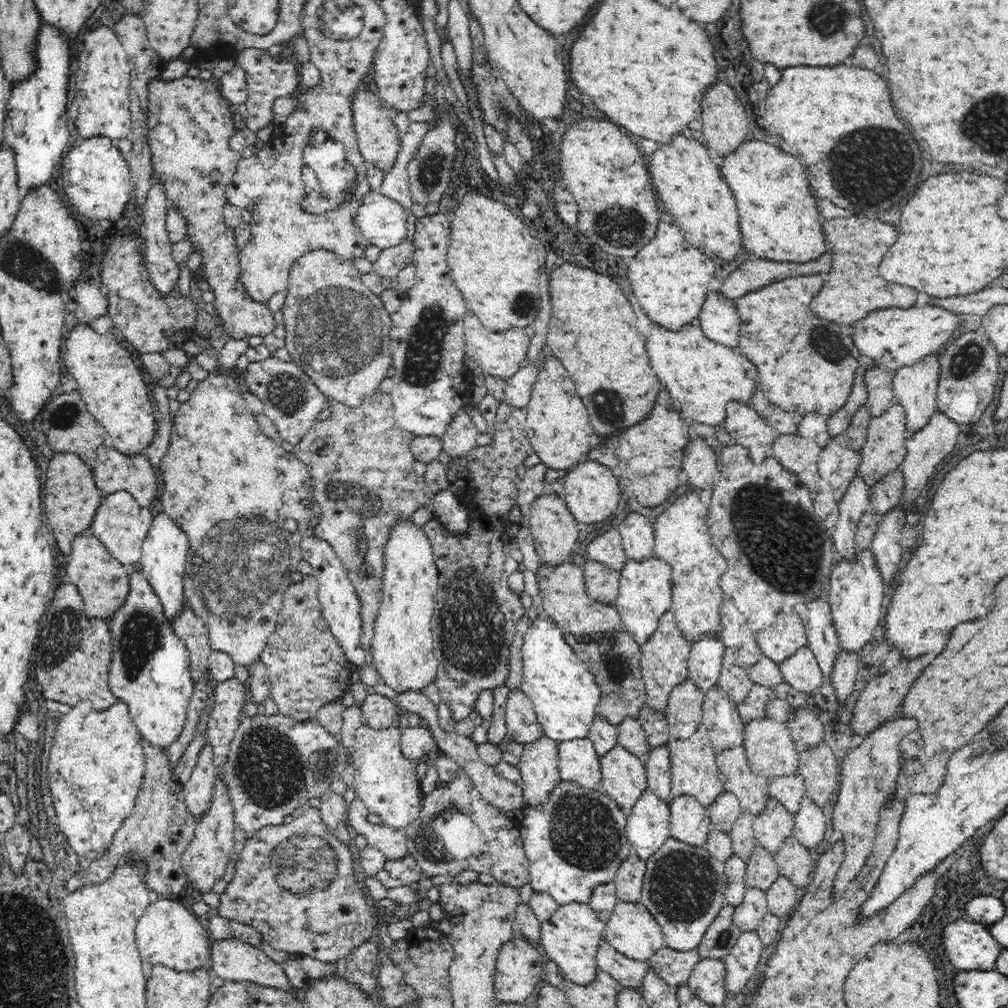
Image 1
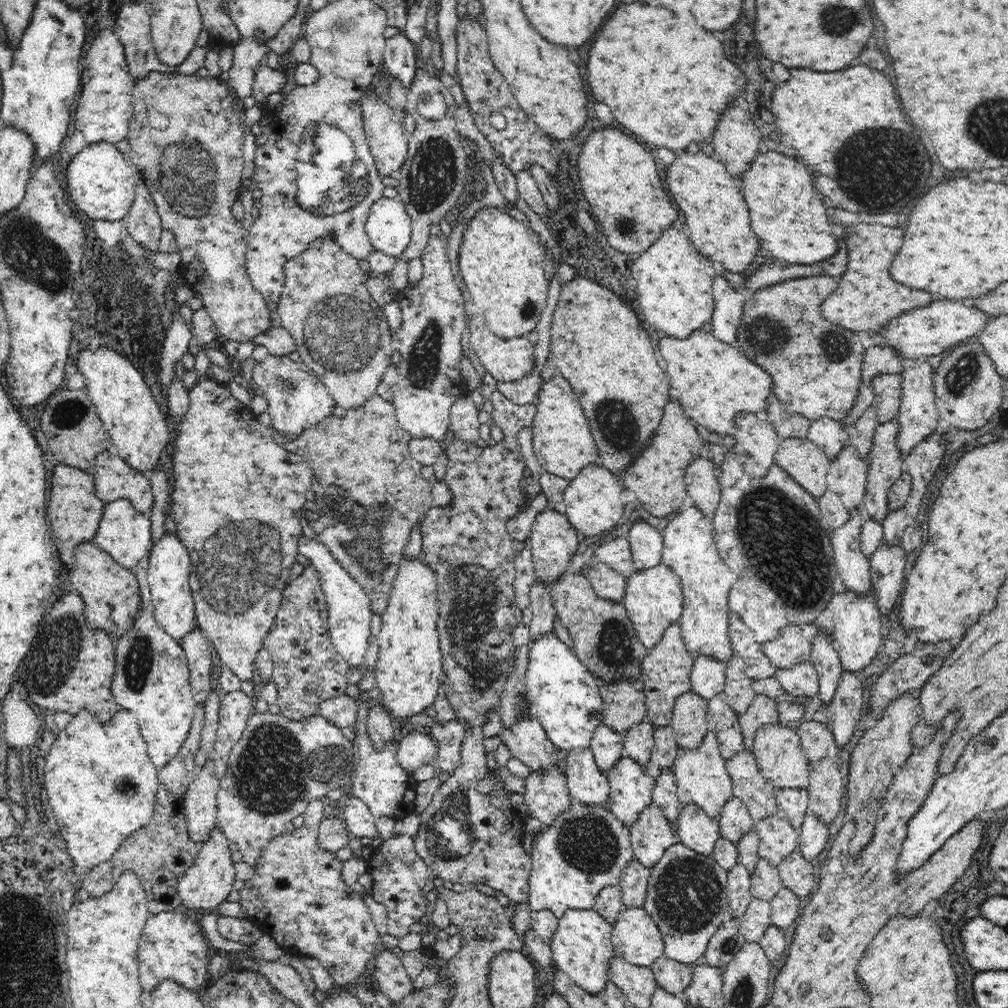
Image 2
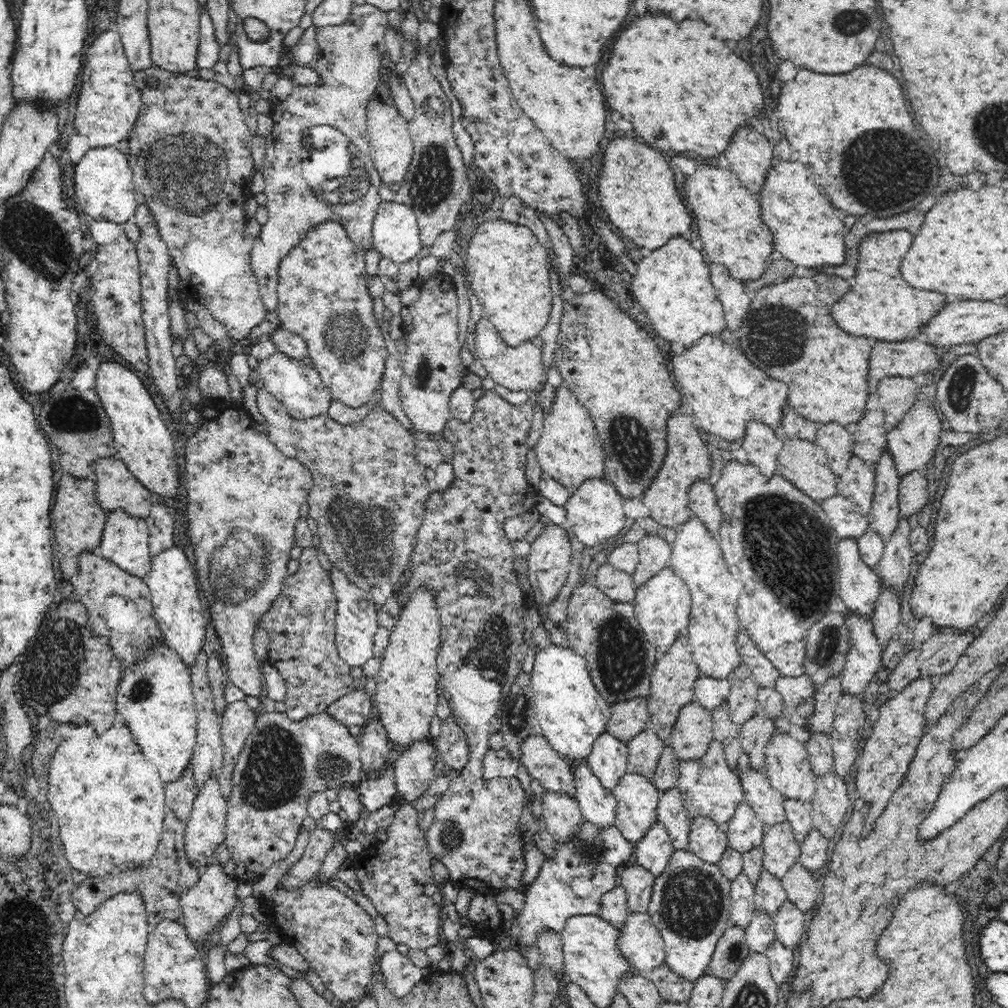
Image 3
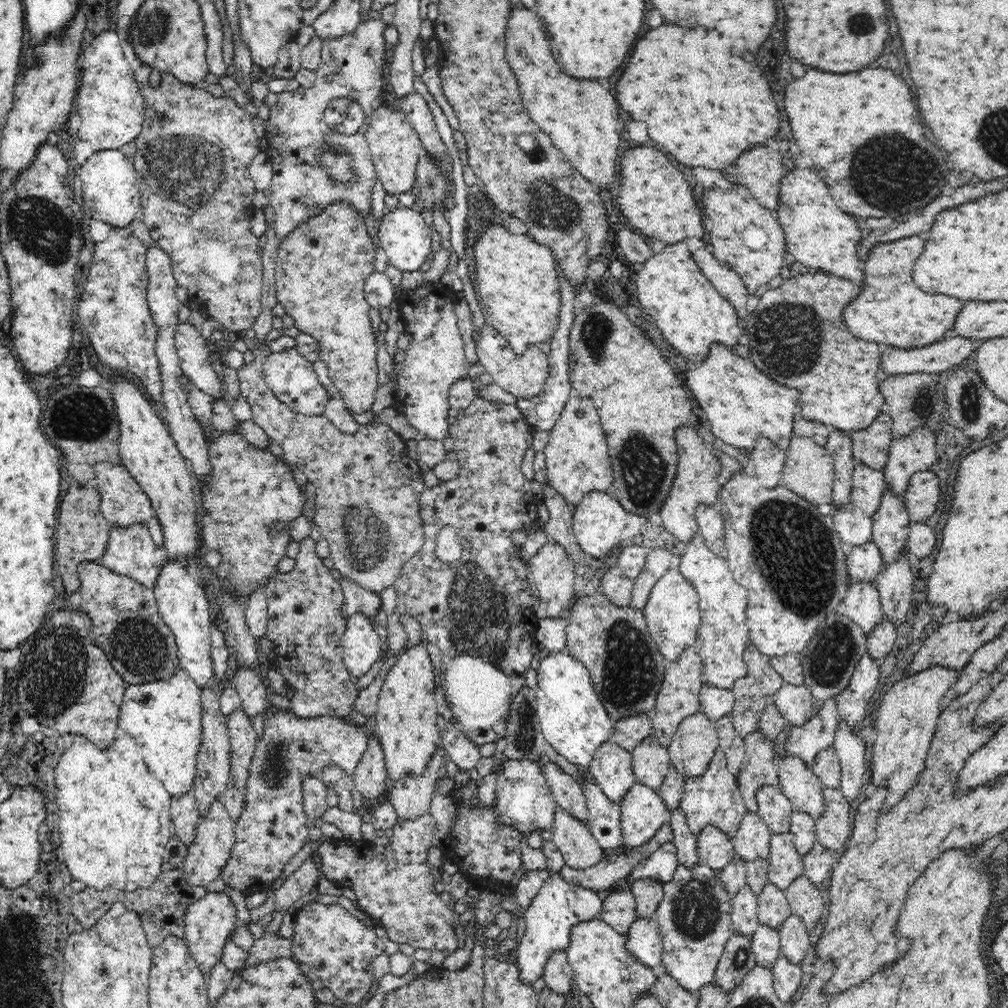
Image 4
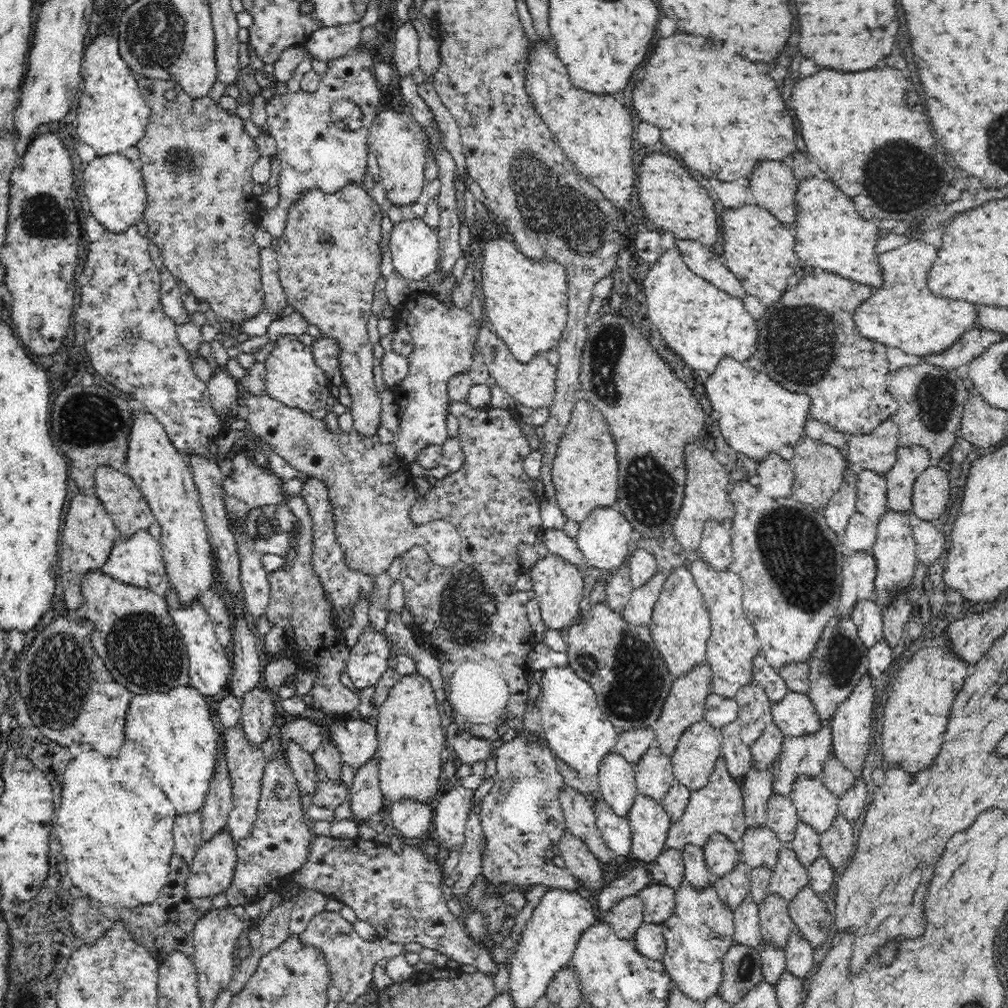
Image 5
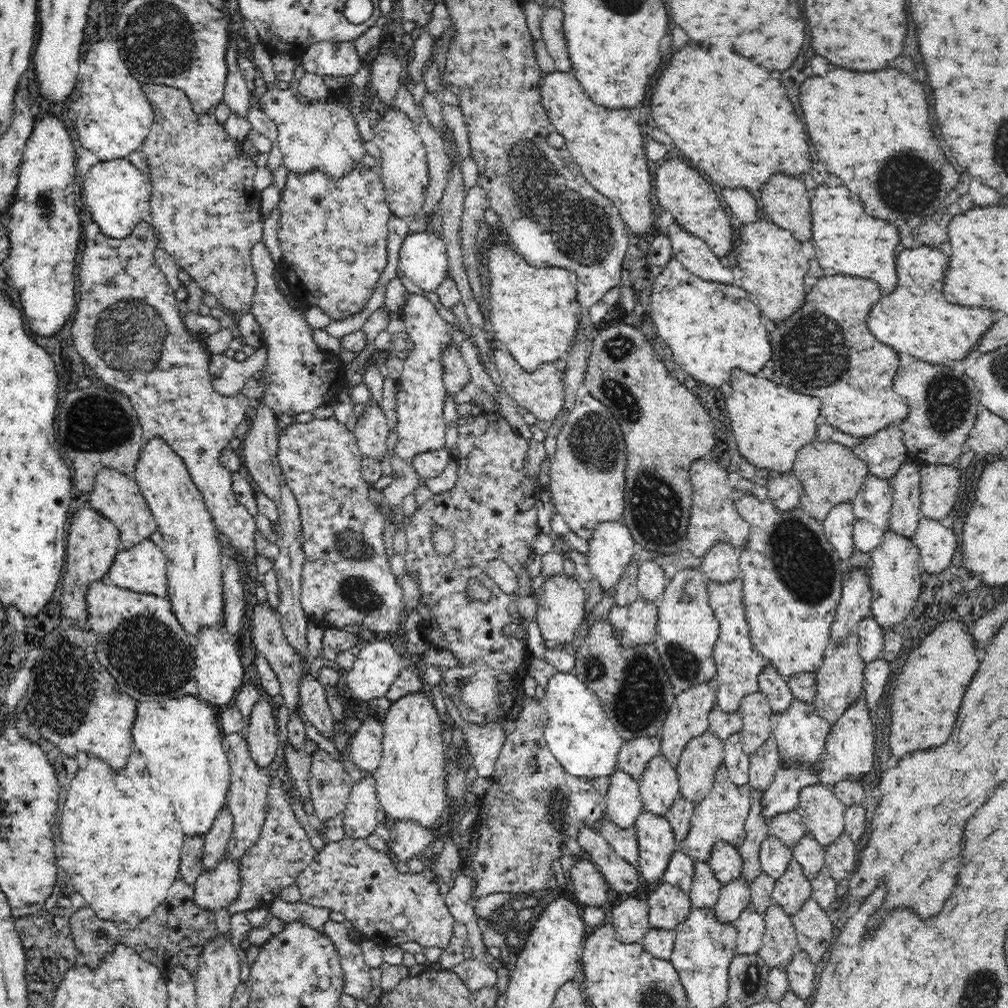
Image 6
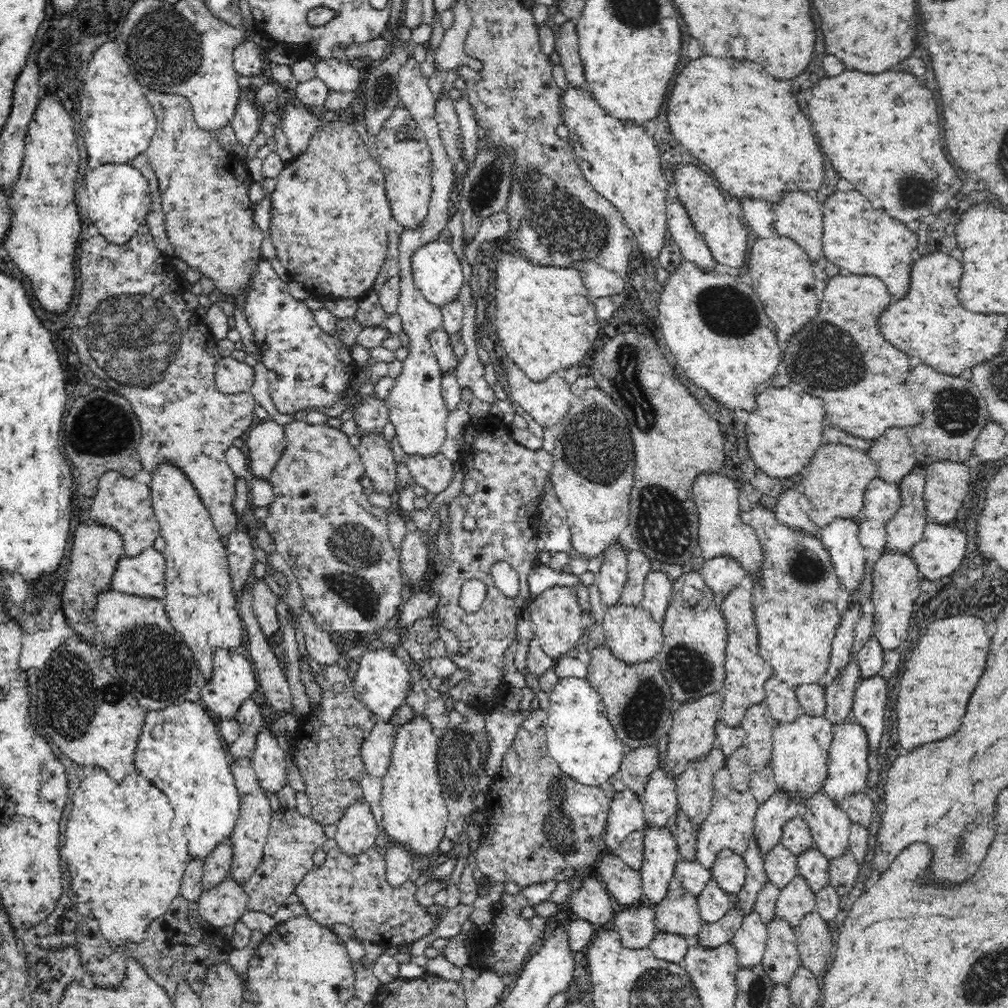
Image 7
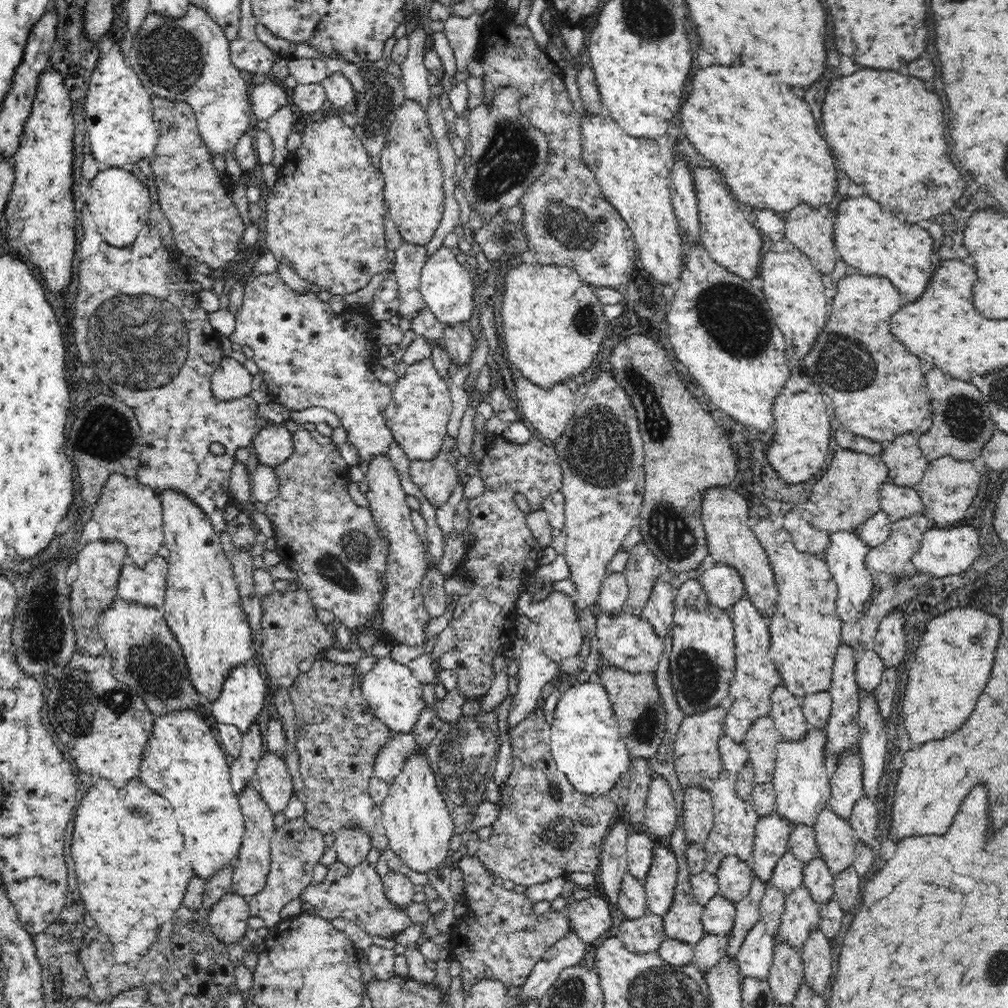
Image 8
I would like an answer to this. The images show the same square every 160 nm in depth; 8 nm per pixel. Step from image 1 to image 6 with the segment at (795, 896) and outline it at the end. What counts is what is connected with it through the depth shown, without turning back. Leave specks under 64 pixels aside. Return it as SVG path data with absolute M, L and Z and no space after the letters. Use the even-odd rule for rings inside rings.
M804 950L795 952L785 970L791 991L802 1000L810 998L815 988L816 968L810 957L808 957L808 953Z

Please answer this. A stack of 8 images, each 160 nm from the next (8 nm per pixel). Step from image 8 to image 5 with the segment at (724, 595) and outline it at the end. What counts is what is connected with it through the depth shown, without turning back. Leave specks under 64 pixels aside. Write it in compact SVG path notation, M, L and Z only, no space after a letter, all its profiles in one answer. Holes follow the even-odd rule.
M706 522L697 551L698 557L709 562L714 570L727 570L732 564L733 548L729 524Z

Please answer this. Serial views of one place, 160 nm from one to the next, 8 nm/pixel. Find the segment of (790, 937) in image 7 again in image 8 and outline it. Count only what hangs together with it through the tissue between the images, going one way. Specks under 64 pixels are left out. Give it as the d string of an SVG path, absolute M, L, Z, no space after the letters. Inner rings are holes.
M776 939L773 964L767 976L777 1005L792 1006L798 988L803 984L803 960L801 952L788 943Z

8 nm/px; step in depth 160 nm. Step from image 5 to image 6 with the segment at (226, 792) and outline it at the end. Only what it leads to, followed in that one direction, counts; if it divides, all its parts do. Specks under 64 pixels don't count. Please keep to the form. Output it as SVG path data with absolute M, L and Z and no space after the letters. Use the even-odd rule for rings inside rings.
M224 804L222 810L218 810L214 824L210 830L204 834L204 848L202 856L203 870L210 870L211 867L218 866L218 860L224 854L228 854L228 842L230 842L233 828L233 816L229 807Z

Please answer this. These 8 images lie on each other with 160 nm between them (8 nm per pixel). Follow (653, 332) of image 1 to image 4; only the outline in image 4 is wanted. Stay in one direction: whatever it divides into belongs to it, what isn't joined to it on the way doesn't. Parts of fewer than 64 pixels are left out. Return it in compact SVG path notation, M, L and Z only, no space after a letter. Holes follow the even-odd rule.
M717 342L710 344L710 350L703 362L698 363L698 368L690 368L684 382L708 416L711 431L721 443L752 450L756 446L756 438L763 436L787 450L794 435L792 424L798 412L798 390L774 382L750 360L732 354L730 347Z

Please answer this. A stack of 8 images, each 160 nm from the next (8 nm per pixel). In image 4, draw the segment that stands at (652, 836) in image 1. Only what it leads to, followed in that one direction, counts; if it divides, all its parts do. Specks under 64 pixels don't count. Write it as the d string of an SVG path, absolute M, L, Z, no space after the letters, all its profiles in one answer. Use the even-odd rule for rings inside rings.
M664 842L656 852L652 852L629 872L625 878L624 890L629 890L630 884L640 878L652 878L661 883L670 882L678 864L675 844Z

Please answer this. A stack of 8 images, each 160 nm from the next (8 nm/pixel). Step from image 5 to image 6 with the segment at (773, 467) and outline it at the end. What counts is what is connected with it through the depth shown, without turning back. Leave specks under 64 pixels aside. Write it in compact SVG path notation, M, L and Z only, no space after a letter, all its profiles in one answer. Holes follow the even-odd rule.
M771 472L768 482L764 484L768 488L767 498L773 501L774 506L780 512L794 510L801 506L800 498L803 496L803 487L793 472L788 474Z

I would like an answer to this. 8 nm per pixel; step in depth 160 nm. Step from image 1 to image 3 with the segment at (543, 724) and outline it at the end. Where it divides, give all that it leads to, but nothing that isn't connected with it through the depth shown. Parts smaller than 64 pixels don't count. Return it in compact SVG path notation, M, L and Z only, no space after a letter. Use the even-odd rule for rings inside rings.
M548 645L535 654L531 683L543 736L558 754L569 761L586 760L594 742L607 732L610 704L591 679L584 657L567 646Z

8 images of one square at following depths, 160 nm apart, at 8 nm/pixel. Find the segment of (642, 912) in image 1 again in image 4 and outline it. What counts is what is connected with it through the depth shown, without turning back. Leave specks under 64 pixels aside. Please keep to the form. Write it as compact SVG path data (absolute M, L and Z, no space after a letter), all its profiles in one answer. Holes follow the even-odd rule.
M654 917L637 918L630 924L626 949L649 968L662 965L663 939Z

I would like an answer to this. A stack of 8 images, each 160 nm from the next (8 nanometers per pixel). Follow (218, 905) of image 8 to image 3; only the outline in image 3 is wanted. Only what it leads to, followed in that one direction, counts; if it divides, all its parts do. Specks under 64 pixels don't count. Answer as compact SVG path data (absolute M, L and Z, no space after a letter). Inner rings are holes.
M216 775L208 778L197 790L196 798L192 802L192 812L185 822L185 855L192 866L201 870L211 864L214 851L226 838L226 806L227 800L221 793Z

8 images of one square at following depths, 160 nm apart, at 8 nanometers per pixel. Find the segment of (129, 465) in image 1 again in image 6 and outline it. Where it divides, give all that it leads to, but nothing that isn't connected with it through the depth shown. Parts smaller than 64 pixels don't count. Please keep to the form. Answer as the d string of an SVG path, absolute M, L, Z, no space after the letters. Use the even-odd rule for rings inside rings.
M110 468L101 469L95 477L94 489L91 494L91 508L108 518L119 531L120 547L123 549L136 546L144 538L151 538L157 531L157 523L139 490L135 480Z

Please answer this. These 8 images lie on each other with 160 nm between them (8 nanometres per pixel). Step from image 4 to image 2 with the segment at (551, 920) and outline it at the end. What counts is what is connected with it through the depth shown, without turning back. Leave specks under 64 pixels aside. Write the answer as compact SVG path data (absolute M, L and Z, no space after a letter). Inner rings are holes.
M571 798L566 810L562 810L552 822L544 825L546 828L534 834L533 840L532 870L529 876L531 912L550 910L556 918L562 918L562 914L570 908L592 909L596 894L606 886L618 885L623 868L633 859L629 828L611 813L609 807L590 806L589 802L578 802L575 798Z

